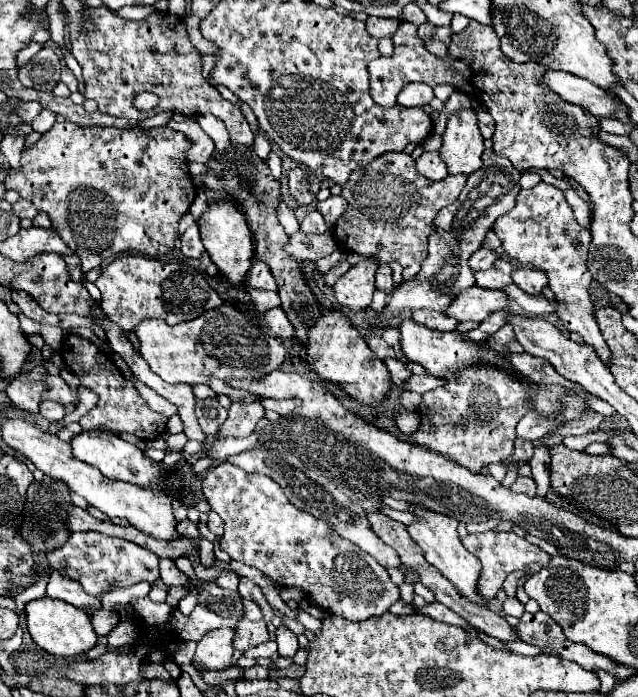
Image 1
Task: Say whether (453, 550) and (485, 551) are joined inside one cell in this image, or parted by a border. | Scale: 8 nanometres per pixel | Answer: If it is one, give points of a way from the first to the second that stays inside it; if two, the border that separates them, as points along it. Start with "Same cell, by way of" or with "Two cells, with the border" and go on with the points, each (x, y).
Two cells, with the border (462, 540), (463, 546), (471, 554), (479, 558), (482, 564), (478, 591), (481, 596), (484, 596), (484, 599), (490, 600)

